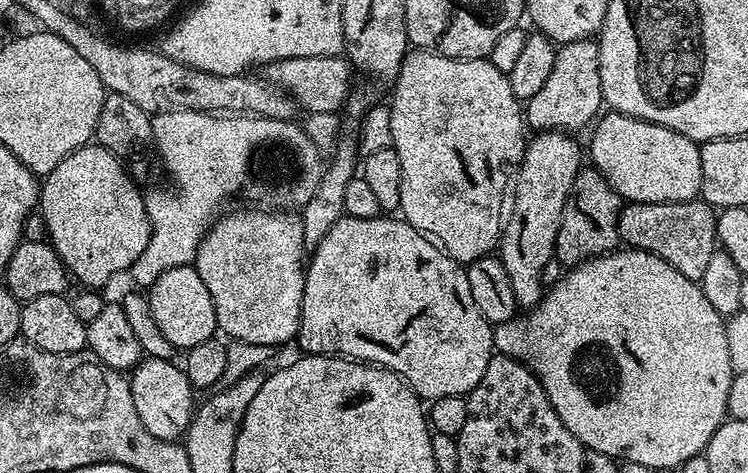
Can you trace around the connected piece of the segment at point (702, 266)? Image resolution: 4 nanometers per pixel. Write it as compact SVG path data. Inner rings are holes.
M703 198L686 202L625 203L620 209L620 238L629 248L646 250L674 266L678 274L700 281L706 274L710 254L718 251L716 217L712 205Z

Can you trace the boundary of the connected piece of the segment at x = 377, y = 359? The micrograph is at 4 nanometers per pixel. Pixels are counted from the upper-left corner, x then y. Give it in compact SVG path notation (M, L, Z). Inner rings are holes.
M345 214L338 222L334 222L334 226L330 226L326 238L322 238L322 242L318 242L318 246L311 251L304 273L302 314L298 333L301 353L309 356L343 356L349 360L359 360L366 364L388 368L391 372L397 372L421 401L431 402L446 398L447 395L467 397L469 392L480 385L482 374L486 374L486 366L494 355L493 331L493 325L489 324L488 319L481 314L478 306L474 306L474 294L470 294L467 271L456 261L451 260L447 252L435 240L425 236L402 218L397 218L392 214L381 214L370 218L358 218Z

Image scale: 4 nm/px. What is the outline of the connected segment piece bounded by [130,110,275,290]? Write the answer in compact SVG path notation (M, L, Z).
M194 110L158 112L152 116L153 141L163 148L164 158L178 181L178 190L152 191L149 197L144 198L152 233L150 242L146 242L146 250L138 254L138 262L134 262L130 269L130 277L141 290L151 288L158 278L162 278L162 274L166 274L166 270L174 270L174 266L186 266L195 261L202 238L221 215L220 207L226 198L234 197L235 188L239 188L244 180L249 151L254 150L260 142L270 141L274 133L273 128L266 126L266 118L261 116L229 116Z

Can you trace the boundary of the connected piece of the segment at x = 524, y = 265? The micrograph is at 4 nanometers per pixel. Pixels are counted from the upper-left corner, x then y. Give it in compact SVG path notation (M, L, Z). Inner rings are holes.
M536 132L533 137L533 140L531 137L527 141L524 156L514 176L510 211L503 221L498 245L500 261L502 266L506 266L506 274L510 274L510 282L514 286L514 298L524 310L531 310L546 291L546 284L540 279L543 278L548 263L553 263L562 210L574 186L574 178L582 167L581 145L579 148L569 133Z

